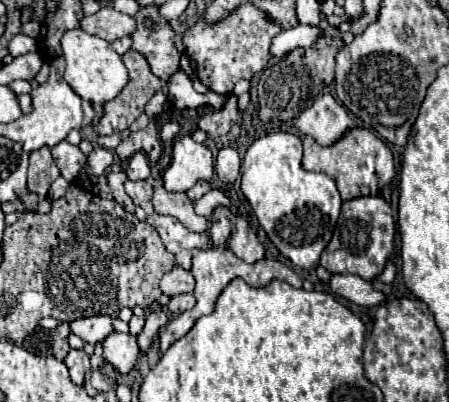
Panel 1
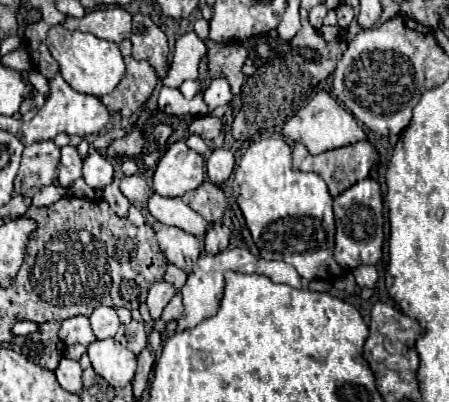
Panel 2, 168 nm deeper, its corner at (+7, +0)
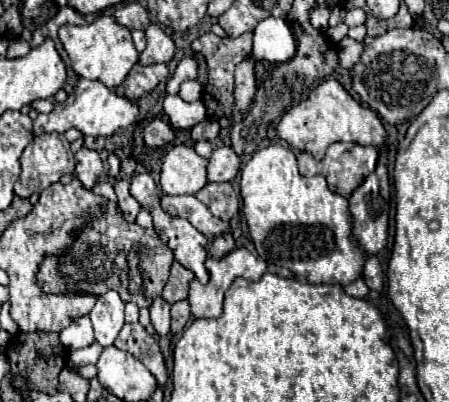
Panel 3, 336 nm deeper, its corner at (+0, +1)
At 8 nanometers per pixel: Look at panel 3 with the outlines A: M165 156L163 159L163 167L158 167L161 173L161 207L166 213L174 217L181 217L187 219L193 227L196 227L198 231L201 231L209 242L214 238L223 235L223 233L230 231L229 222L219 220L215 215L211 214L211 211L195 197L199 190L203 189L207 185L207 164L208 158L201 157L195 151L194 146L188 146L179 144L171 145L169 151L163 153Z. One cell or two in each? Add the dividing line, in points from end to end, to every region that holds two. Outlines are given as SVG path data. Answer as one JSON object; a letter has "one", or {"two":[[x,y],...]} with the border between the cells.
{"A":{"two":[[162,194],[178,194],[194,195]]}}

